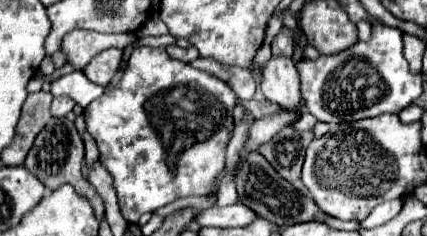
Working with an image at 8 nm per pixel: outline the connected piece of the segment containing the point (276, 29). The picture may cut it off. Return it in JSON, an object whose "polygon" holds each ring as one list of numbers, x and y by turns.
{"polygon":[[281,16,272,17,266,27,264,44,270,45,275,36,280,32,283,26,283,18]]}

